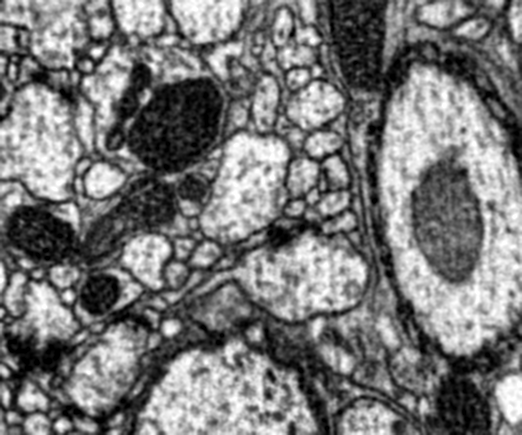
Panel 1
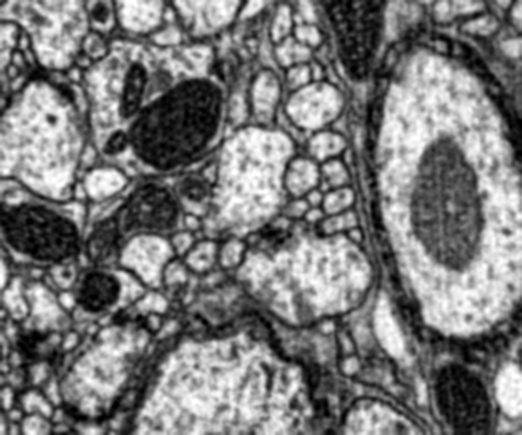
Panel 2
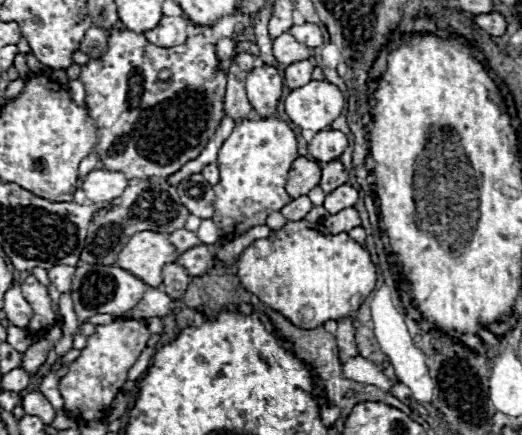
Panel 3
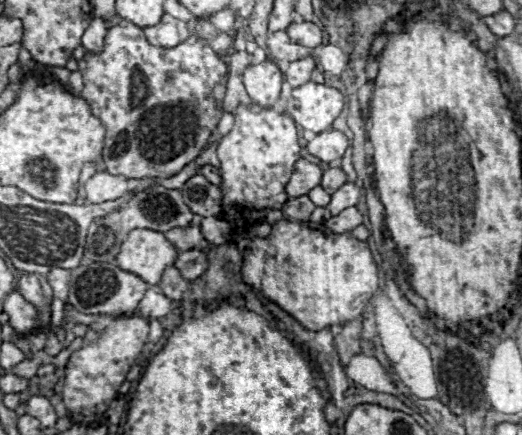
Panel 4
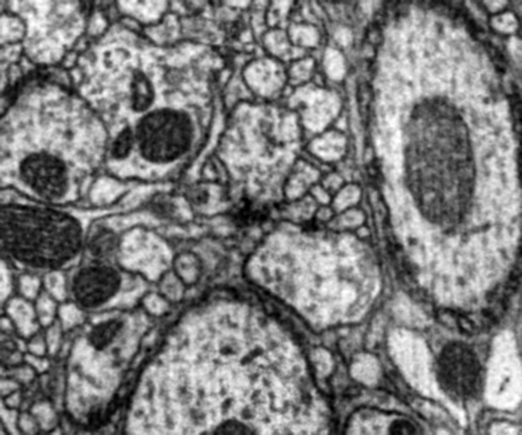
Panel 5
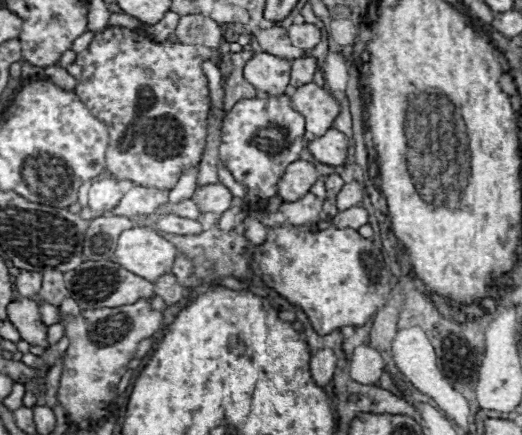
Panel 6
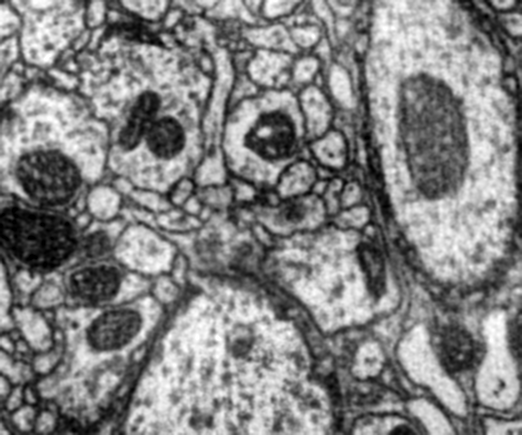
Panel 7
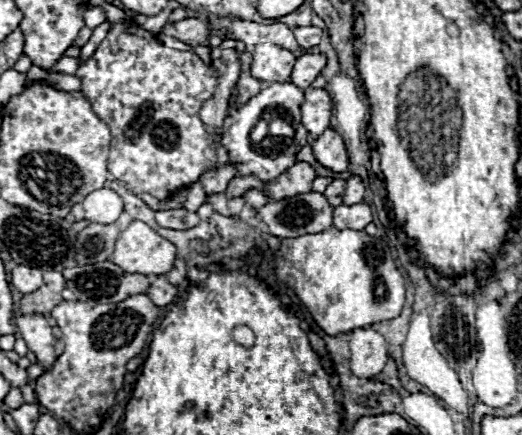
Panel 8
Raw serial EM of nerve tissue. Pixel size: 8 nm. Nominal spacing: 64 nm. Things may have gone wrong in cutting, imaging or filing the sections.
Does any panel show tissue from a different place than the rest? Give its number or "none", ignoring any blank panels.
none

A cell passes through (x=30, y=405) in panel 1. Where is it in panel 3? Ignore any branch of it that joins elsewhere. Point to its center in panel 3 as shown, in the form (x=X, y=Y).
(x=35, y=404)

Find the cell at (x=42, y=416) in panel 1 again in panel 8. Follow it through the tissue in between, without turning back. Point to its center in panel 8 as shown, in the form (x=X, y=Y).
(x=25, y=419)

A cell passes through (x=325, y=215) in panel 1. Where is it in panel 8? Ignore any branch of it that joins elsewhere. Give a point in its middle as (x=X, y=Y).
(x=355, y=186)

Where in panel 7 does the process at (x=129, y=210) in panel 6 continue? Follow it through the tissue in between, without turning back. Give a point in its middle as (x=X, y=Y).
(x=151, y=200)

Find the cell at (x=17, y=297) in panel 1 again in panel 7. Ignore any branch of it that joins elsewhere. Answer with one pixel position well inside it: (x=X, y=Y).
(x=34, y=330)

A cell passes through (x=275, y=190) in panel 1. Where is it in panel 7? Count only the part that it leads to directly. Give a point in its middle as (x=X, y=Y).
(x=261, y=163)

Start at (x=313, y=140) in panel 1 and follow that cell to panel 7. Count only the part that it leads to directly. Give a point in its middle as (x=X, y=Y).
(x=331, y=150)

